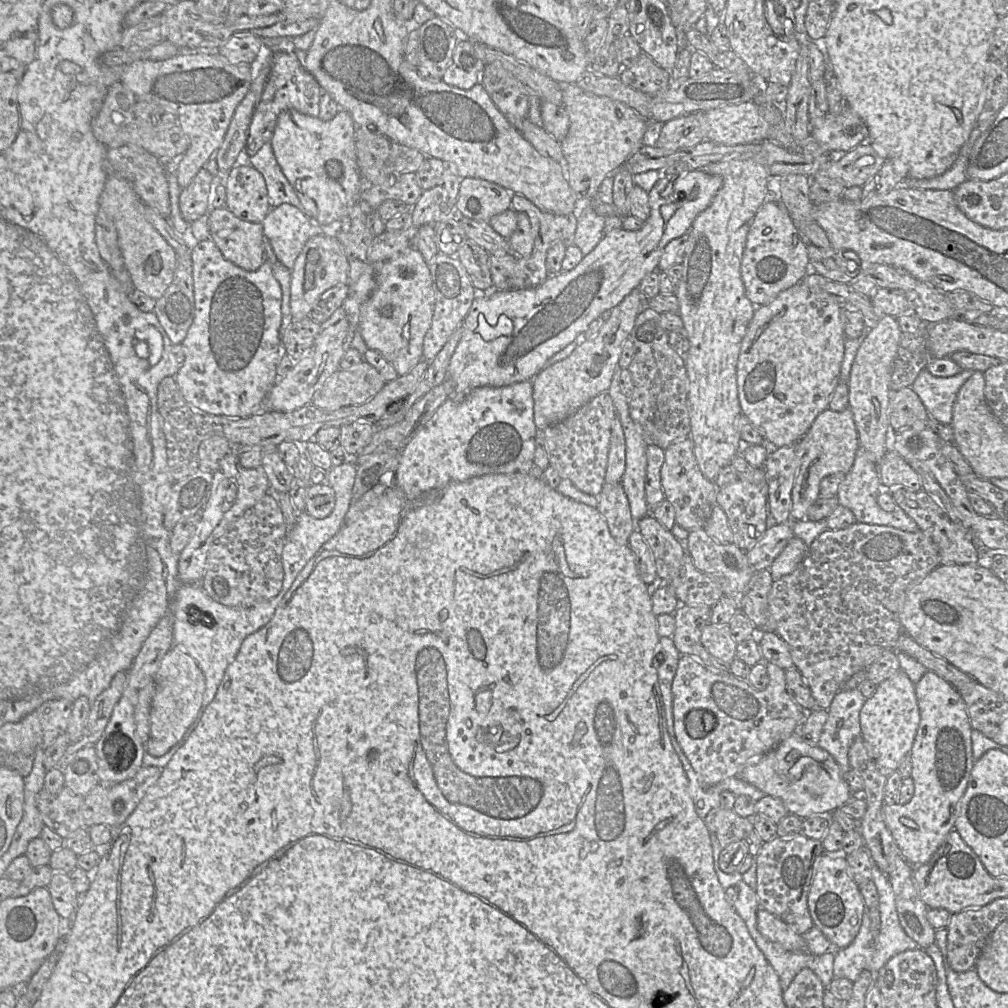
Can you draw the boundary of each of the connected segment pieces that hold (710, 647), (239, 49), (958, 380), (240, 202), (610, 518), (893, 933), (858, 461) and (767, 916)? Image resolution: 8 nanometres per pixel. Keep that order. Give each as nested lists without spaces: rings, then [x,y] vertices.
[[[707,624],[701,634],[701,643],[714,658],[729,665],[736,658],[737,643],[728,624]]]
[[[234,34],[216,51],[230,64],[251,64],[262,46],[262,39],[254,34]]]
[[[923,369],[915,379],[912,389],[921,399],[932,423],[951,425],[954,403],[961,386],[974,371],[962,369],[950,377],[937,377]]]
[[[234,166],[223,176],[225,207],[241,220],[262,223],[272,209],[263,175],[252,166]]]
[[[605,483],[598,495],[597,509],[607,521],[612,537],[619,544],[627,544],[636,522],[631,515],[629,501],[621,484]]]
[[[873,863],[871,879],[875,883],[879,895],[880,929],[879,931],[871,929],[869,911],[865,910],[860,930],[855,939],[847,947],[835,951],[833,973],[836,978],[846,978],[854,982],[864,970],[877,975],[879,970],[894,955],[919,948],[918,944],[903,930],[899,921],[895,895],[889,878],[875,863]]]
[[[858,447],[853,466],[845,475],[837,492],[839,506],[850,509],[858,523],[890,526],[911,533],[919,531],[917,523],[902,509],[897,508],[893,512],[886,512],[879,506],[877,497],[881,489],[879,465],[869,458],[869,454],[863,448]]]
[[[763,908],[757,911],[757,929],[768,940],[790,951],[807,951],[802,936],[786,922]]]

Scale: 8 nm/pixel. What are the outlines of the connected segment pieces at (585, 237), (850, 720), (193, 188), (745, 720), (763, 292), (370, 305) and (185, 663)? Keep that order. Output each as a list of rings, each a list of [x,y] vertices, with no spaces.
[[[578,201],[577,228],[572,244],[579,247],[584,256],[589,254],[604,236],[606,218],[595,212],[594,201]]]
[[[858,688],[841,689],[836,692],[831,705],[825,709],[827,720],[823,727],[817,746],[828,752],[835,760],[843,775],[850,769],[848,751],[854,739],[860,736],[860,712],[867,698]]]
[[[202,168],[179,195],[179,208],[183,220],[191,224],[209,212],[209,195],[214,175]]]
[[[681,655],[679,658],[672,683],[674,733],[682,752],[706,786],[739,777],[746,767],[755,764],[790,737],[796,726],[803,724],[806,718],[808,711],[794,702],[786,691],[785,670],[770,662],[766,662],[765,666],[769,683],[765,689],[757,691],[746,680],[738,679],[730,673],[715,673],[689,655]]]
[[[765,202],[754,216],[747,235],[741,261],[741,276],[747,298],[754,304],[765,306],[782,291],[800,282],[808,274],[809,256],[787,210],[779,202]]]
[[[412,246],[397,257],[375,265],[349,260],[347,284],[356,283],[363,273],[374,274],[376,287],[361,307],[358,332],[368,349],[379,352],[403,376],[423,359],[424,337],[432,323],[435,293],[429,267]]]
[[[173,646],[162,658],[154,676],[154,694],[150,706],[149,736],[145,751],[160,757],[175,745],[183,745],[201,717],[205,677],[197,663],[182,648]]]

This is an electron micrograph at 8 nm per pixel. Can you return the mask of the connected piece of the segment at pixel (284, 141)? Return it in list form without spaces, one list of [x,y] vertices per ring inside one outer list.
[[[294,109],[282,111],[277,118],[271,138],[275,158],[283,174],[294,188],[301,203],[301,209],[321,225],[331,225],[346,217],[360,201],[361,175],[355,146],[356,128],[351,115],[342,109],[328,121],[323,121],[318,116],[300,113]]]

